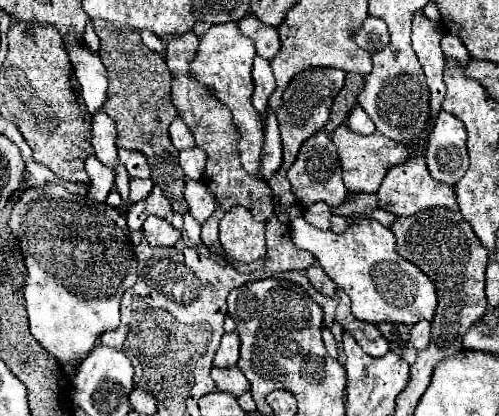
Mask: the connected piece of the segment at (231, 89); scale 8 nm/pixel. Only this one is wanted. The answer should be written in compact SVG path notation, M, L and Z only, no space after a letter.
M226 22L226 24L216 24L212 26L202 38L198 52L194 60L190 62L190 72L196 82L200 82L204 88L208 88L228 110L232 112L234 124L240 132L240 156L242 156L242 166L244 170L254 176L264 180L260 166L262 166L262 140L264 140L264 128L258 112L252 108L252 60L256 56L254 44L250 38L242 36L238 32L236 22Z

